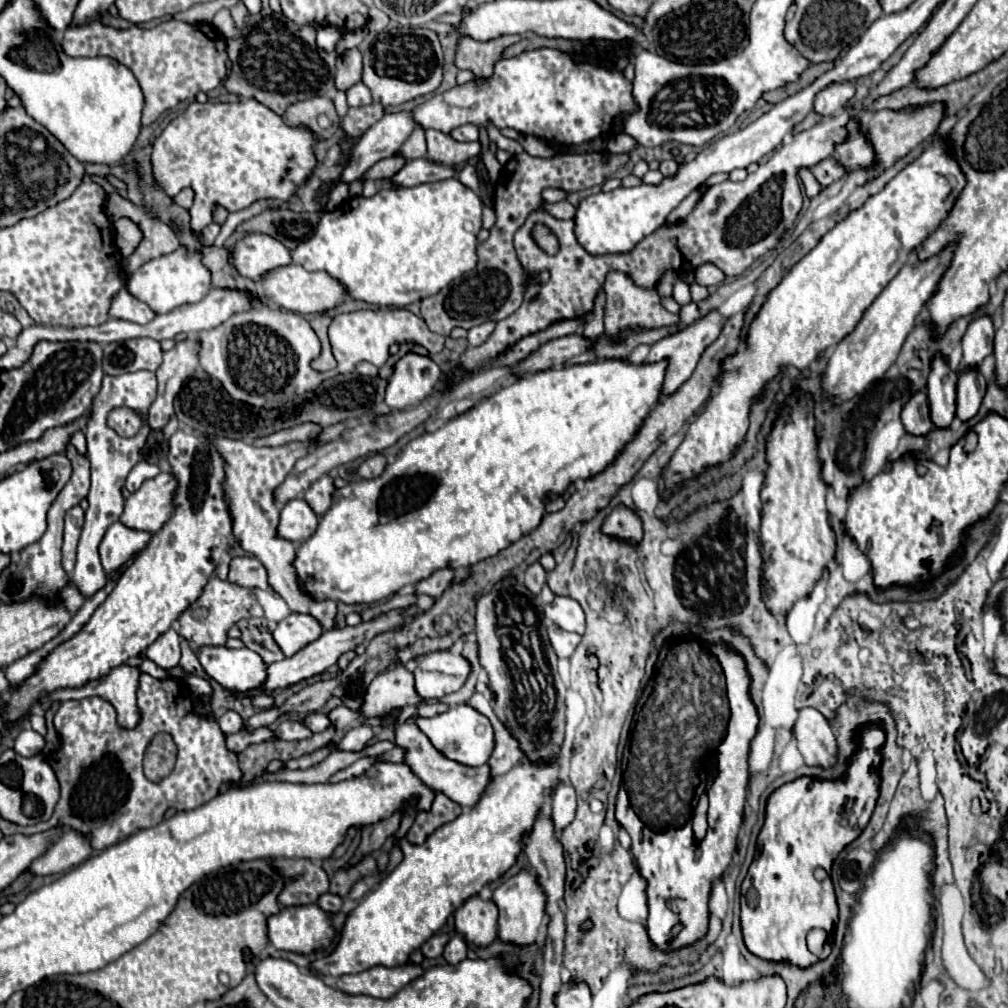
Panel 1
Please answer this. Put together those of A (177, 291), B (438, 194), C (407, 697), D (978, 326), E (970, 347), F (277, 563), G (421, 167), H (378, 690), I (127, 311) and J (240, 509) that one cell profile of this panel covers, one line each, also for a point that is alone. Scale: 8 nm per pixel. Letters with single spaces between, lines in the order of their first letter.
A
B
C H
D E
F J
G
I

